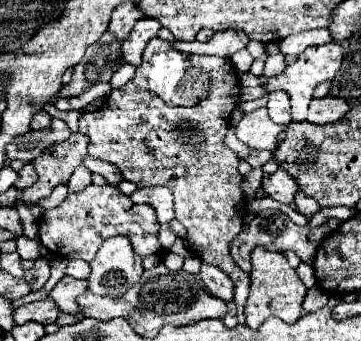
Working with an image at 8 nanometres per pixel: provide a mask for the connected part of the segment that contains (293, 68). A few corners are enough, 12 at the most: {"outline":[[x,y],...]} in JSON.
{"outline":[[342,46],[306,48],[268,92],[292,98],[292,122],[304,122],[312,92],[336,76]]}

